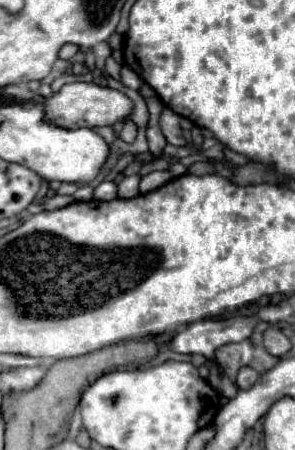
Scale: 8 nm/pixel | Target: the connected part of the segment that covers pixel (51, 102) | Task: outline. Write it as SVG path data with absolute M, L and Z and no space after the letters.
M87 82L65 84L57 94L45 100L47 104L47 120L63 126L63 128L95 128L95 126L113 126L115 122L123 122L133 114L133 102L119 90L103 88Z

